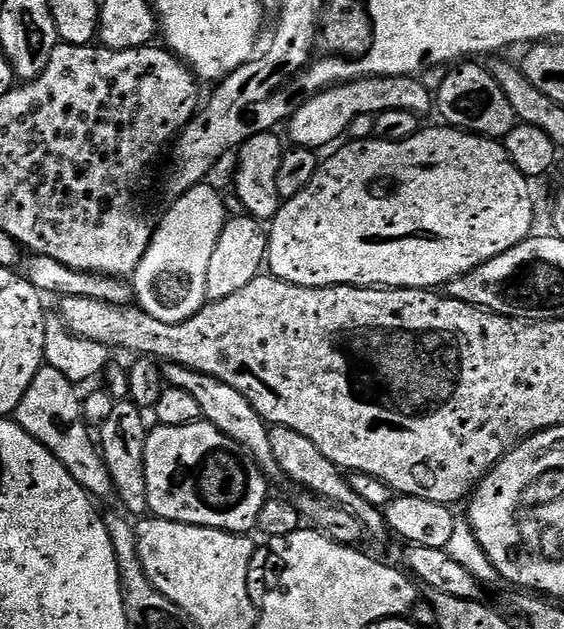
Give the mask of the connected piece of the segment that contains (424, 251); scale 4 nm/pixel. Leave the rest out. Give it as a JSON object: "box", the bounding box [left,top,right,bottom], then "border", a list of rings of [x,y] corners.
{"box":[267,124,533,290],"border":[[[448,124],[433,126],[430,130],[418,129],[415,136],[402,142],[380,140],[353,140],[338,154],[318,165],[315,176],[299,196],[282,201],[281,209],[268,223],[269,253],[267,270],[272,277],[296,286],[364,286],[366,288],[400,288],[403,290],[431,290],[445,288],[451,280],[479,268],[487,260],[515,248],[533,230],[533,194],[529,191],[530,179],[523,177],[519,168],[507,156],[500,141],[483,138],[480,134],[468,134]]]}

